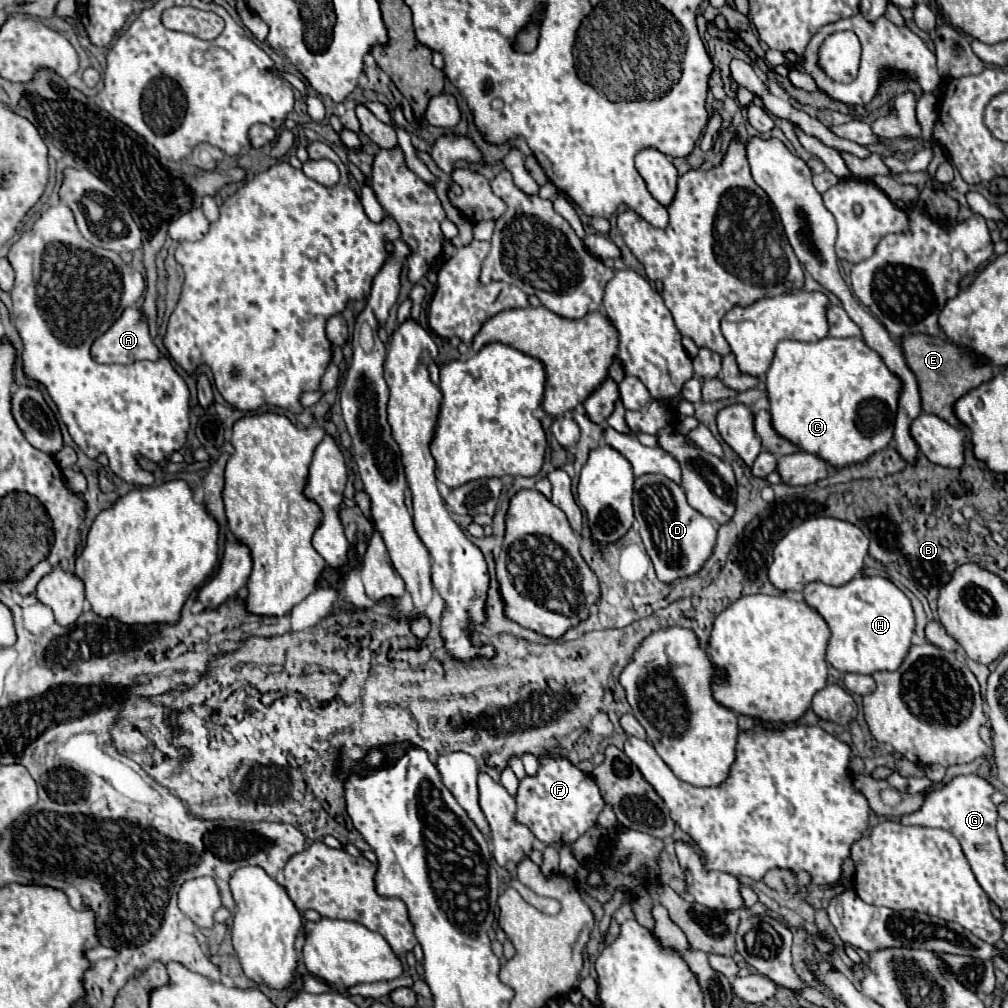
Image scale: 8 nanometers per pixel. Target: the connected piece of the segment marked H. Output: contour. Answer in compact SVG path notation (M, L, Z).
M859 574L839 588L811 582L803 590L803 598L831 630L827 662L835 670L843 674L873 674L879 670L897 670L901 666L911 646L915 616L909 598L891 580Z

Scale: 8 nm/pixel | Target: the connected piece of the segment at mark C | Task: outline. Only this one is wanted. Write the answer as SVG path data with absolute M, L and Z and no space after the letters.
M823 338L819 342L783 340L771 368L767 370L767 396L773 430L807 454L819 456L835 468L865 464L877 450L883 450L893 438L893 422L901 382L887 366L861 342L861 338Z

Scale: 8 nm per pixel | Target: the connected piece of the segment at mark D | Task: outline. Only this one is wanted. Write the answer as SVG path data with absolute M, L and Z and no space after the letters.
M645 474L635 478L633 508L635 520L639 522L639 534L661 582L669 584L675 578L695 574L709 558L715 546L717 528L709 518L687 504L683 488L673 480L663 474Z

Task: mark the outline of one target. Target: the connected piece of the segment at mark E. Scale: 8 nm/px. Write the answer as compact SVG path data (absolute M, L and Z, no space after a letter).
M909 334L897 342L901 344L901 348L905 352L907 366L913 370L913 374L917 378L923 412L935 414L941 420L949 422L951 426L965 430L965 426L953 414L953 404L969 390L977 388L983 382L989 382L993 376L991 366L975 366L975 360L969 350L959 348L943 338L935 338L935 336L927 336L927 334Z

